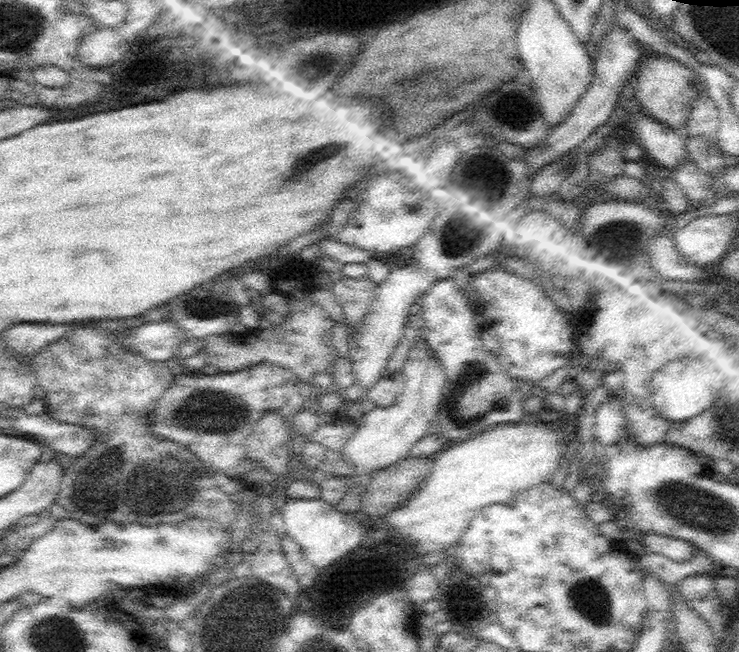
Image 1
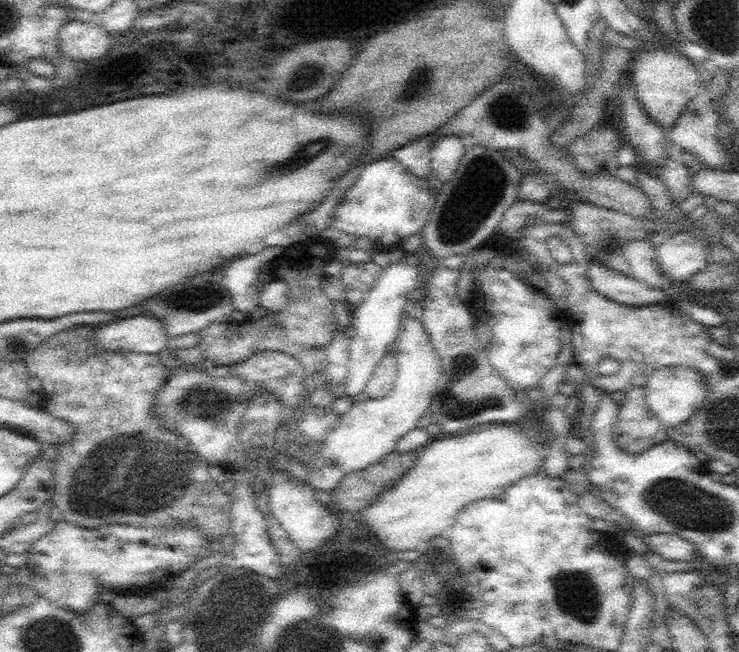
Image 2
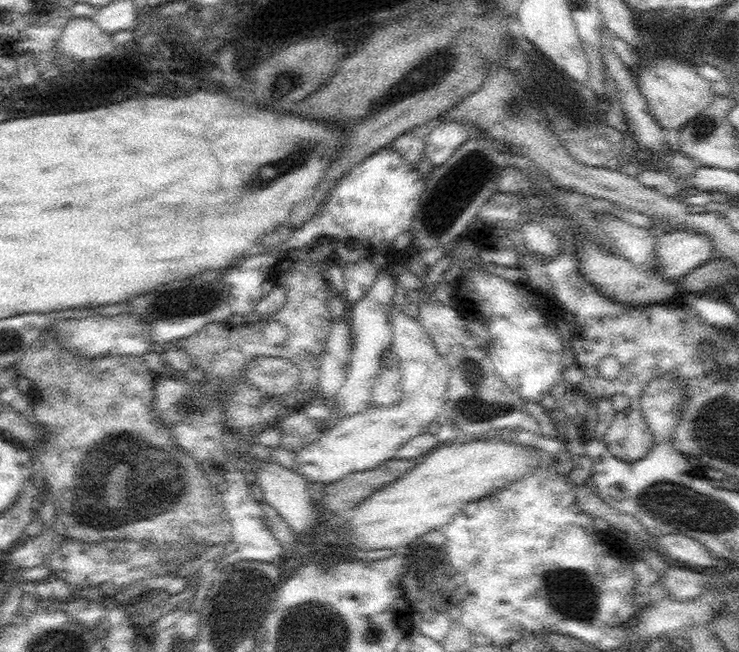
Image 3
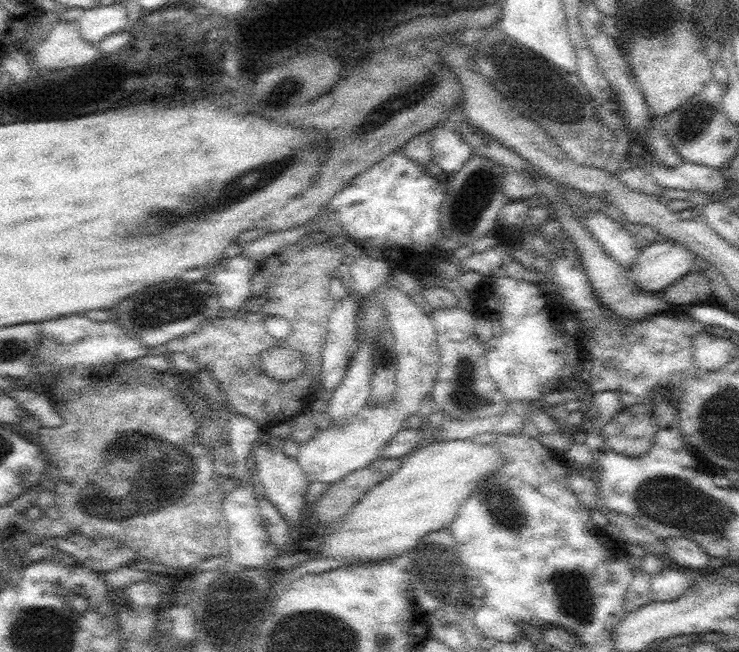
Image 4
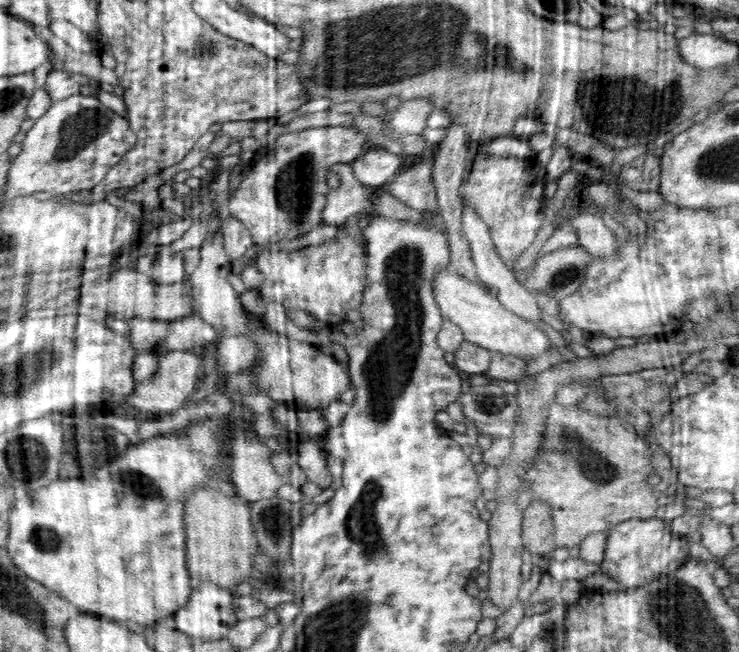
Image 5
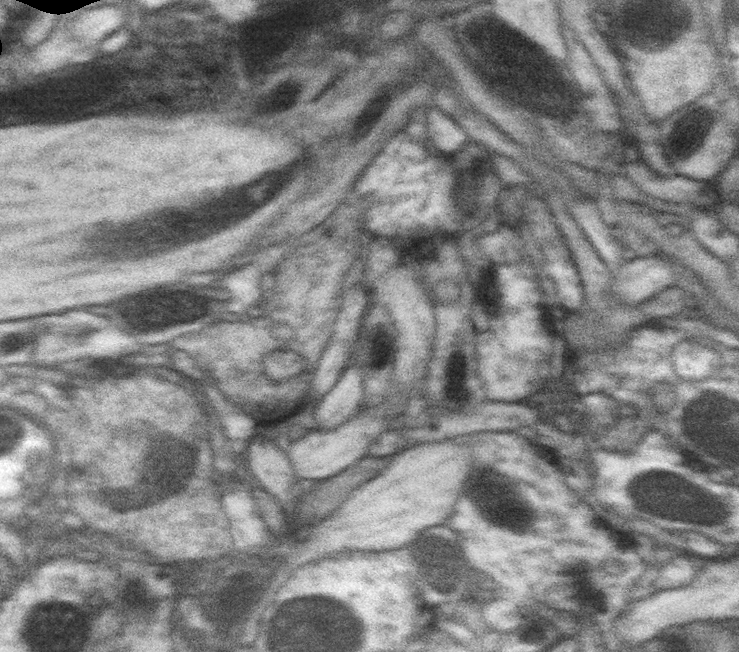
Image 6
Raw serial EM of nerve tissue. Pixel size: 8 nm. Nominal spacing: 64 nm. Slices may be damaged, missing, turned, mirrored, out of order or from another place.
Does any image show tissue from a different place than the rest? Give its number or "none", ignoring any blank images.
5

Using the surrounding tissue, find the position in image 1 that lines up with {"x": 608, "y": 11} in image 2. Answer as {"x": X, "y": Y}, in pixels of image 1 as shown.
{"x": 613, "y": 10}

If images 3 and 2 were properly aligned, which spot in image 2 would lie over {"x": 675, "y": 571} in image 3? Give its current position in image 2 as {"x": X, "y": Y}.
{"x": 668, "y": 573}

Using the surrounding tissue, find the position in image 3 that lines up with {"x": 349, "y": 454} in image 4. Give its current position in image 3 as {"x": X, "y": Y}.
{"x": 349, "y": 457}

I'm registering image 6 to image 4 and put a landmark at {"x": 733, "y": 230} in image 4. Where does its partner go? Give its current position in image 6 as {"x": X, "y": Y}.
{"x": 722, "y": 245}

